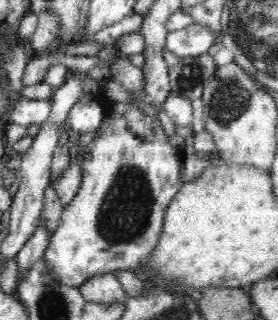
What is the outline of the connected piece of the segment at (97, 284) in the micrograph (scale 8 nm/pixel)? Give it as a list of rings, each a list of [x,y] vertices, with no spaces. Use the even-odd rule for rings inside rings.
[[[114,273],[93,276],[79,286],[86,301],[96,303],[119,303],[126,301],[126,292]]]

